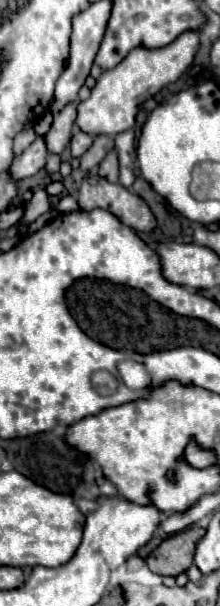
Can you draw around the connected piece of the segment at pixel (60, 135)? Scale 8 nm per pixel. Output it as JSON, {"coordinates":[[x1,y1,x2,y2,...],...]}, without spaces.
{"coordinates":[[68,103,68,107,64,107,64,111,60,111,54,117,54,123,50,127,50,131,44,135,46,141,46,149,50,155,60,155,64,151,64,147,70,141,72,135,72,127,74,127,74,119,76,119,76,105]]}

